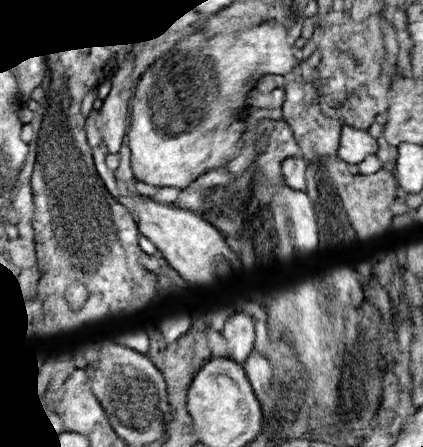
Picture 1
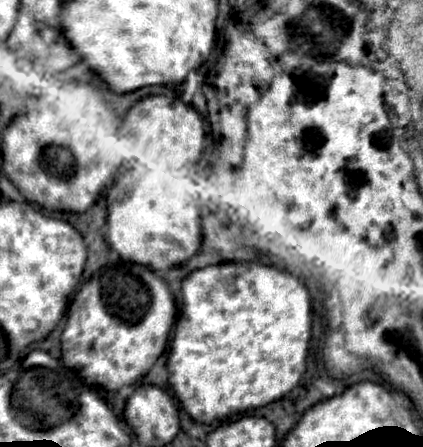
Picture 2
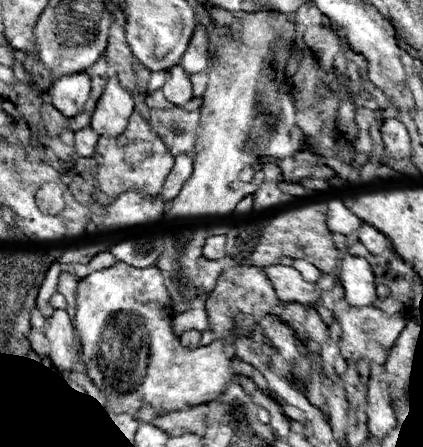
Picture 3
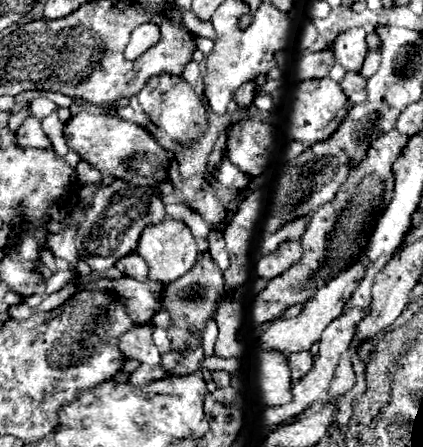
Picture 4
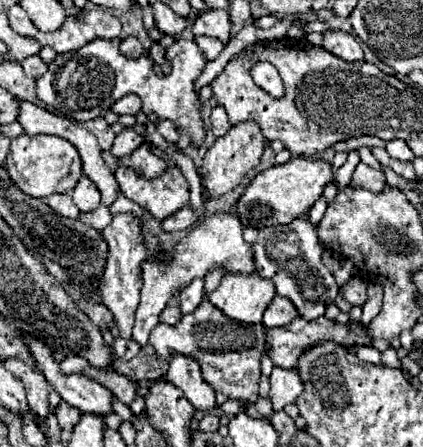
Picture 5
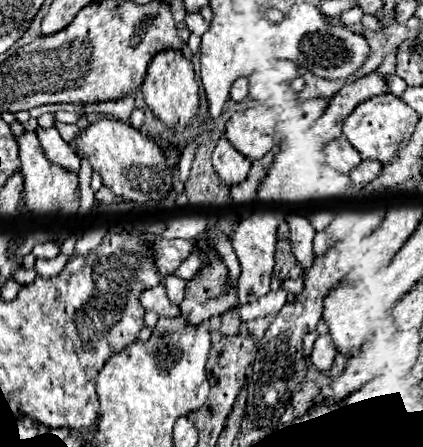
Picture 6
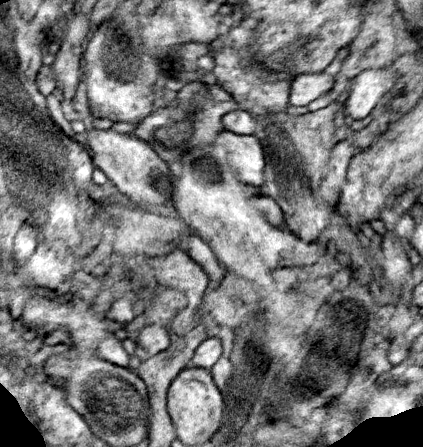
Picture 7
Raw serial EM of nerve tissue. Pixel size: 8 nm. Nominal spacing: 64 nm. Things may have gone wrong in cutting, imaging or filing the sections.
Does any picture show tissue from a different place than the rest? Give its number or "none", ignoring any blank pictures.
2

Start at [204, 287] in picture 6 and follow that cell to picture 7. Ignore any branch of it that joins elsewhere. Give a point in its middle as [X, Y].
[340, 90]

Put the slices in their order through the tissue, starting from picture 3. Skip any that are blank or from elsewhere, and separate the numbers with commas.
3, 1, 7, 5, 4, 6

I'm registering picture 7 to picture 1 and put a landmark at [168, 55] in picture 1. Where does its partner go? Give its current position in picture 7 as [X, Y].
[111, 18]

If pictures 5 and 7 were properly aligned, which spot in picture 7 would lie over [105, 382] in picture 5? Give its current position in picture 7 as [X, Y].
[376, 270]

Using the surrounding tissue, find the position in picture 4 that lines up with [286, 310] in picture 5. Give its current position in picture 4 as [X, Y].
[127, 267]

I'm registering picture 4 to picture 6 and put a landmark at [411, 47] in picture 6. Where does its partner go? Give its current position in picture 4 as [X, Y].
[350, 32]

